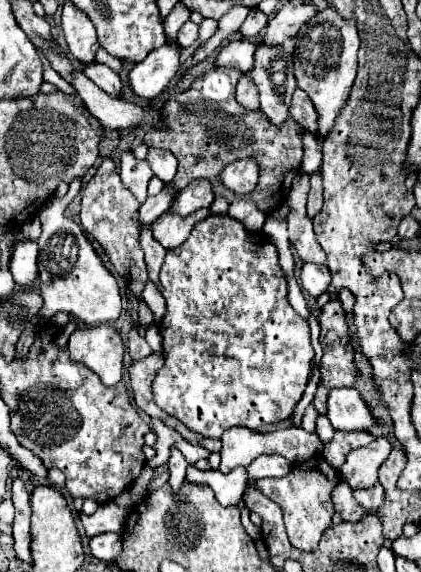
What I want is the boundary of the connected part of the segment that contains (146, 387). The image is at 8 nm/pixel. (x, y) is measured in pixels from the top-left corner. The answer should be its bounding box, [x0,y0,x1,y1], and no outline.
[130,352,176,428]

